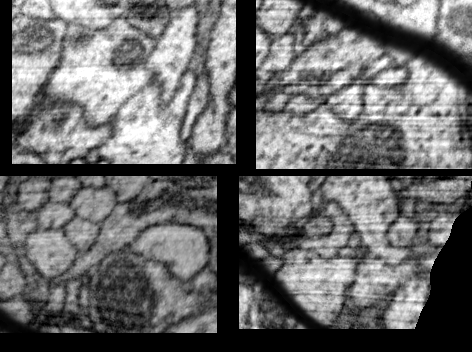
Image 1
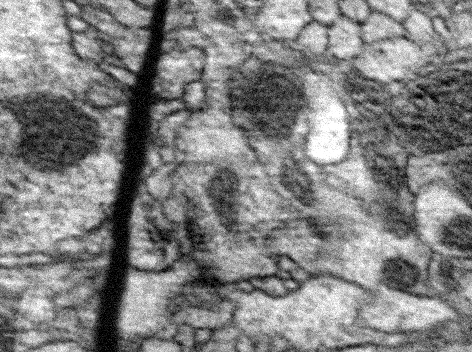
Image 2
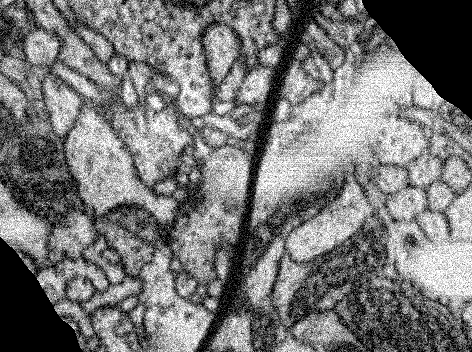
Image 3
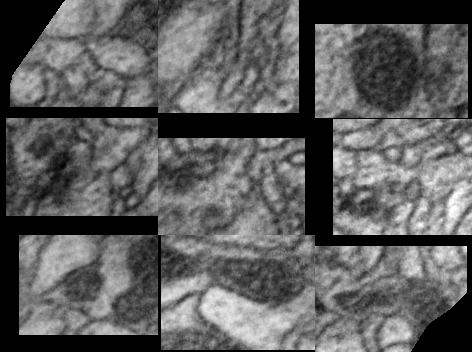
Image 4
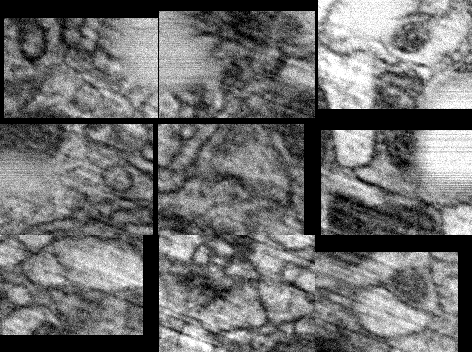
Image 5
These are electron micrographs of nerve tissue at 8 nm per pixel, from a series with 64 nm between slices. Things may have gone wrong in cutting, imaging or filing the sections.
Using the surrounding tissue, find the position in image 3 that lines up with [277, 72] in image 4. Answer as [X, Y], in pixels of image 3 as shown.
[164, 75]

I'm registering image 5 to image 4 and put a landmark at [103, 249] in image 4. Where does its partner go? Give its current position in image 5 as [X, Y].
[366, 287]

